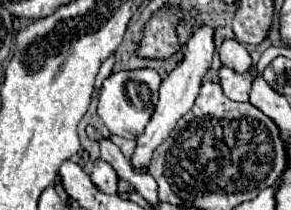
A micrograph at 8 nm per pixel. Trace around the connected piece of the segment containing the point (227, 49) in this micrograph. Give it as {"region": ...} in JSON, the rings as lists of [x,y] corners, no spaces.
{"region":[[[224,41],[218,55],[220,55],[222,65],[234,69],[236,73],[248,73],[252,67],[252,59],[250,59],[246,47],[238,41]]]}

